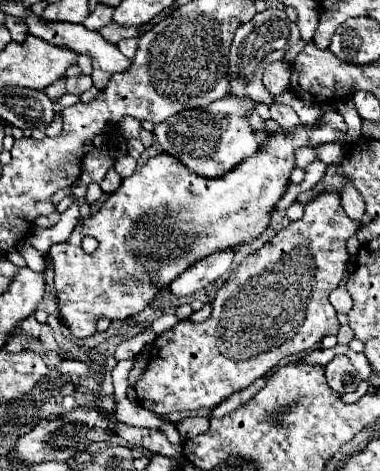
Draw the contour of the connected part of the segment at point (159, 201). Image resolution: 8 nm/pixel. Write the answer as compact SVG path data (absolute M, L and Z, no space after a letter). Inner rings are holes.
M330 110L322 114L314 126L302 124L294 130L280 128L278 132L272 132L254 156L240 162L240 166L236 166L222 178L202 178L186 170L186 166L182 166L182 162L178 162L170 154L158 154L150 158L130 178L122 180L120 188L108 196L108 200L96 214L78 222L70 240L54 244L50 248L62 322L68 326L72 336L88 338L96 332L96 322L102 318L126 320L142 312L146 306L152 304L156 294L164 290L174 278L178 278L186 268L190 268L192 262L200 262L202 258L214 254L214 250L228 250L230 246L238 250L240 246L250 244L266 230L276 202L286 192L290 172L296 168L294 152L302 146L320 146L344 138L346 122L336 110ZM84 236L92 236L98 240L98 248L94 254L82 252L80 242Z

